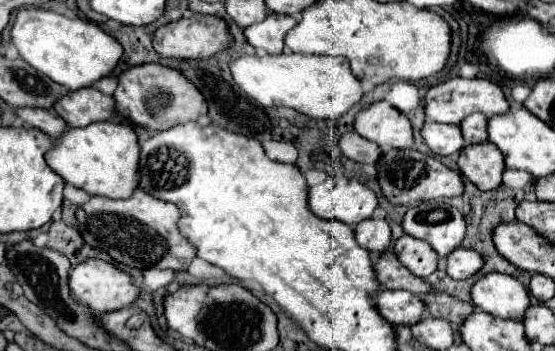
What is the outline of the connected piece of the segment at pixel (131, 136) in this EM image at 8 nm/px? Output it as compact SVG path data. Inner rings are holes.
M98 121L88 127L68 127L44 157L66 183L90 195L126 199L138 185L138 139L130 125Z

